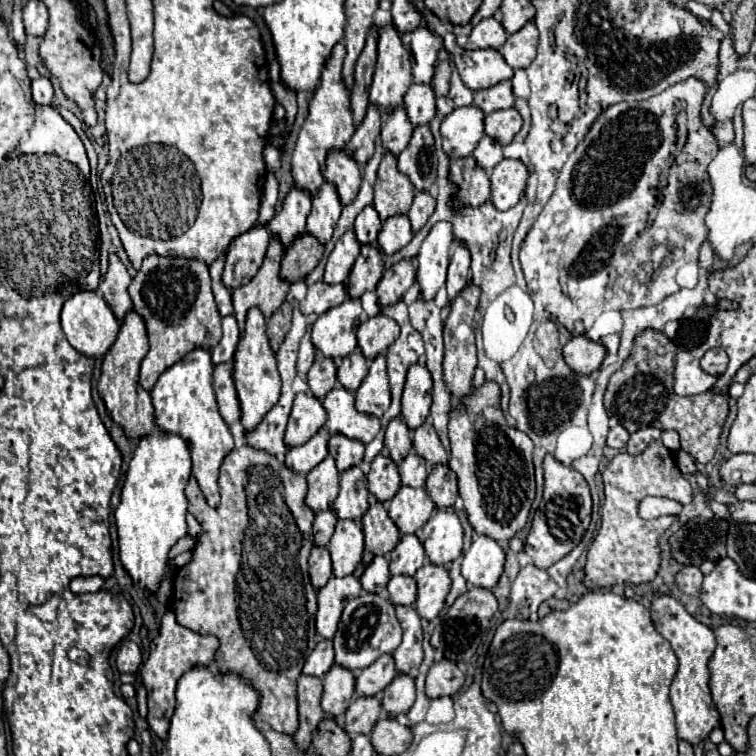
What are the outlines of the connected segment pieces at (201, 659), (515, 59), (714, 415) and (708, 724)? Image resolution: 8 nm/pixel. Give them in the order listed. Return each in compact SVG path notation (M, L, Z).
M168 608L164 612L158 638L150 642L150 656L144 662L142 672L140 672L142 682L148 690L148 724L162 740L166 740L170 718L172 718L172 712L174 712L174 702L176 702L174 690L176 690L178 678L184 672L188 672L188 668L194 668L196 664L208 666L214 660L218 646L220 644L218 644L216 636L212 636L212 634L204 636L204 634L198 634L198 632L192 632L192 630L188 630L188 628L184 628L176 622L174 610Z
M528 22L516 34L510 34L506 44L500 48L504 60L514 68L528 68L536 58L536 44L538 44L538 28L534 22Z
M644 330L636 338L630 358L622 364L622 368L616 374L612 374L604 394L604 406L608 414L616 416L630 434L634 434L642 426L676 430L680 436L680 448L688 452L694 458L694 462L708 464L716 452L722 426L730 412L730 396L728 392L678 396L674 392L674 356L676 346L666 334L656 330Z
M658 596L652 602L652 624L654 628L670 642L680 668L672 680L670 686L670 702L674 706L674 714L676 714L676 730L678 730L678 738L690 742L690 744L698 744L704 738L708 738L708 734L720 726L720 714L716 710L716 704L712 700L710 688L708 688L708 680L710 680L710 672L708 672L708 660L714 654L716 648L716 638L714 632L704 626L702 622L694 620L680 602L676 602L672 596Z

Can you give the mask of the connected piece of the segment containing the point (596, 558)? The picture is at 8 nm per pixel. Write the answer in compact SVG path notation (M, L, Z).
M662 442L650 444L642 454L630 456L620 452L602 472L606 500L602 506L602 526L588 550L584 584L588 588L610 588L614 584L642 584L654 580L660 568L658 538L676 520L676 516L660 516L656 520L642 520L638 516L638 504L646 496L664 496L680 504L692 500L692 486L678 470L672 452Z

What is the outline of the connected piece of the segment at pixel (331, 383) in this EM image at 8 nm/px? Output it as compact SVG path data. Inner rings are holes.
M318 356L308 372L308 384L316 398L324 398L336 386L336 364L332 358Z

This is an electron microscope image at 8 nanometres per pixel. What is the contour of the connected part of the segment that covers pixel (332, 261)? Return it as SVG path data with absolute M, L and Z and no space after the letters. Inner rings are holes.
M348 230L346 234L340 236L340 240L336 242L336 248L328 256L324 280L328 284L346 282L358 254L360 254L360 242L358 242L354 230Z

